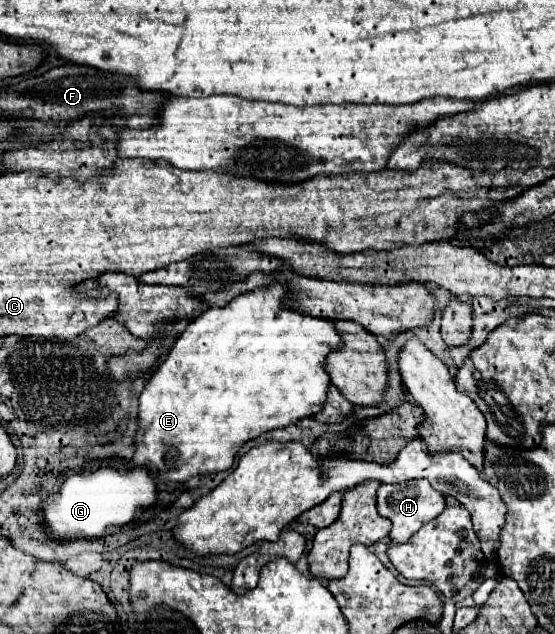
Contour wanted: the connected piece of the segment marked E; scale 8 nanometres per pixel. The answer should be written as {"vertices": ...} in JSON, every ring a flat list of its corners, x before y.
{"vertices":[[280,283,274,287,260,287,258,291,250,291,246,295,238,295,234,297,230,303,226,303,224,307,208,307,204,309,198,317,194,317,188,327,184,329,184,333,178,337,174,349,166,355,166,359,160,363,160,367,154,371,154,375,150,377,150,381,146,383,142,395,140,395,140,429,134,437,134,459,132,465,138,467,146,467,154,471,156,477,164,479,164,481,188,481,194,475,210,475,210,473,222,473,228,471,234,465,234,457,238,453,238,449,250,441,256,439,258,435,270,431,270,429,282,429,288,427,290,423,298,423,304,417,316,415,316,411,320,411,326,403,326,393,328,387,332,385,330,375,326,371,326,357,328,353,336,351,342,347,342,337,338,335,334,323,330,323,328,319,316,319,316,317,308,317,302,311,296,311,294,307,290,307,286,303,288,299,286,287,282,287]]}

